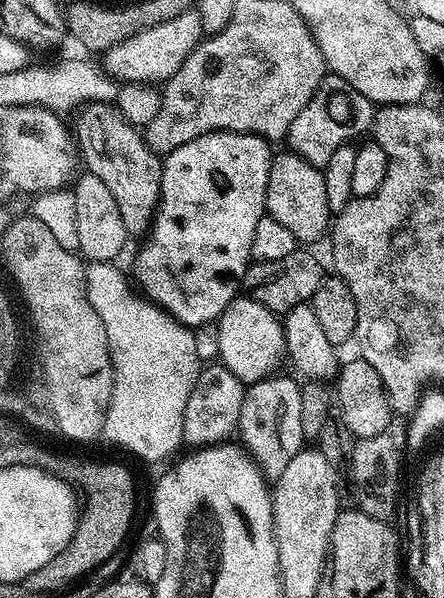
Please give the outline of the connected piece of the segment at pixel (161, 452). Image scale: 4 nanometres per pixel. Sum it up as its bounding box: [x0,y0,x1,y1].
[85,261,203,463]

